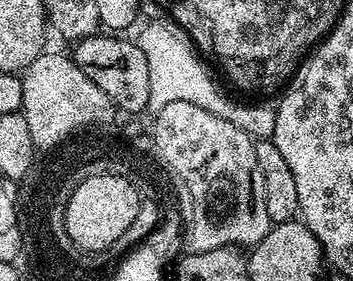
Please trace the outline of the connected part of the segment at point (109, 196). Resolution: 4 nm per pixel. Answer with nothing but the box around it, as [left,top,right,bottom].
[66,174,139,255]

